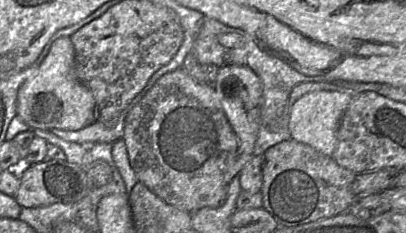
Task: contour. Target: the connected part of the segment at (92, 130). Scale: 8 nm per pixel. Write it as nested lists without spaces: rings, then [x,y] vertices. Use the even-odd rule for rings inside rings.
[[[158,75],[155,79],[151,79],[147,82],[147,87],[128,104],[128,106],[123,110],[123,112],[119,116],[117,123],[112,128],[107,128],[102,123],[95,122],[80,130],[49,129],[45,131],[52,132],[59,138],[72,143],[83,144],[87,142],[101,142],[113,144],[117,140],[123,139],[125,119],[130,110],[141,101],[145,94],[153,87],[153,85],[160,78],[161,76]]]

